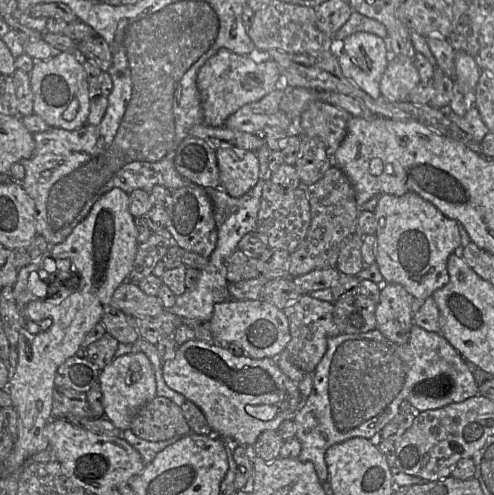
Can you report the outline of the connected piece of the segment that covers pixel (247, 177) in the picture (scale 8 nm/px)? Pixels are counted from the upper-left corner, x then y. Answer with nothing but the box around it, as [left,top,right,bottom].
[216,148,260,198]

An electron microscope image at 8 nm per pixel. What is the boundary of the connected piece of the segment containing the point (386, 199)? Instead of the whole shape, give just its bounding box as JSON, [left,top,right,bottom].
[373,192,461,300]

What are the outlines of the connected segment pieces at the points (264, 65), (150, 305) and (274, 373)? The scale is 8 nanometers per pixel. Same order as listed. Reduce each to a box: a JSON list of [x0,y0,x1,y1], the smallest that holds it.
[[197,49,282,127],[111,281,164,318],[162,339,301,446]]

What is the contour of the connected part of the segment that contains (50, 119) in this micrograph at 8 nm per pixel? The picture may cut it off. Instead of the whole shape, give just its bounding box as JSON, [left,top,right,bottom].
[30,52,92,130]

